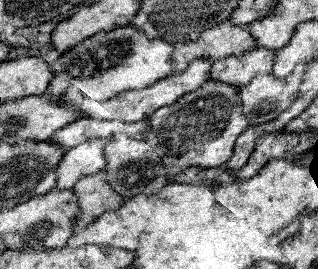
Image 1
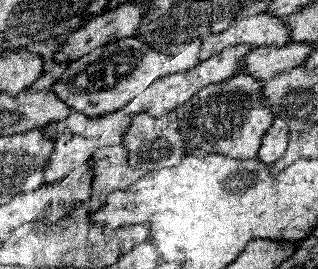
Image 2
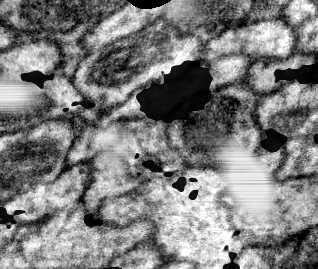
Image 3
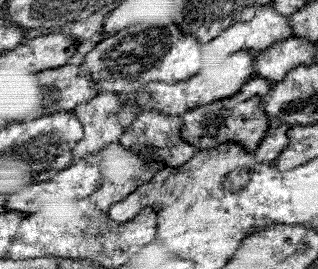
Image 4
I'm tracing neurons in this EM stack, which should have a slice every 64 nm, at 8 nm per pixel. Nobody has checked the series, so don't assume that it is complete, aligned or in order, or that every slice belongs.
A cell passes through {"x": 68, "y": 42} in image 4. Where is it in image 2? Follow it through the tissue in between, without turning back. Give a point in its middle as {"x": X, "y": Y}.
{"x": 15, "y": 72}

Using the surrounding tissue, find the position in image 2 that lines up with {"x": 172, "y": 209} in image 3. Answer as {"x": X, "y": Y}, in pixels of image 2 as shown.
{"x": 181, "y": 198}

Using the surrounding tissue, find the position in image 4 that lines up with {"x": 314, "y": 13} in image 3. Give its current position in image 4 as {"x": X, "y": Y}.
{"x": 296, "y": 8}

